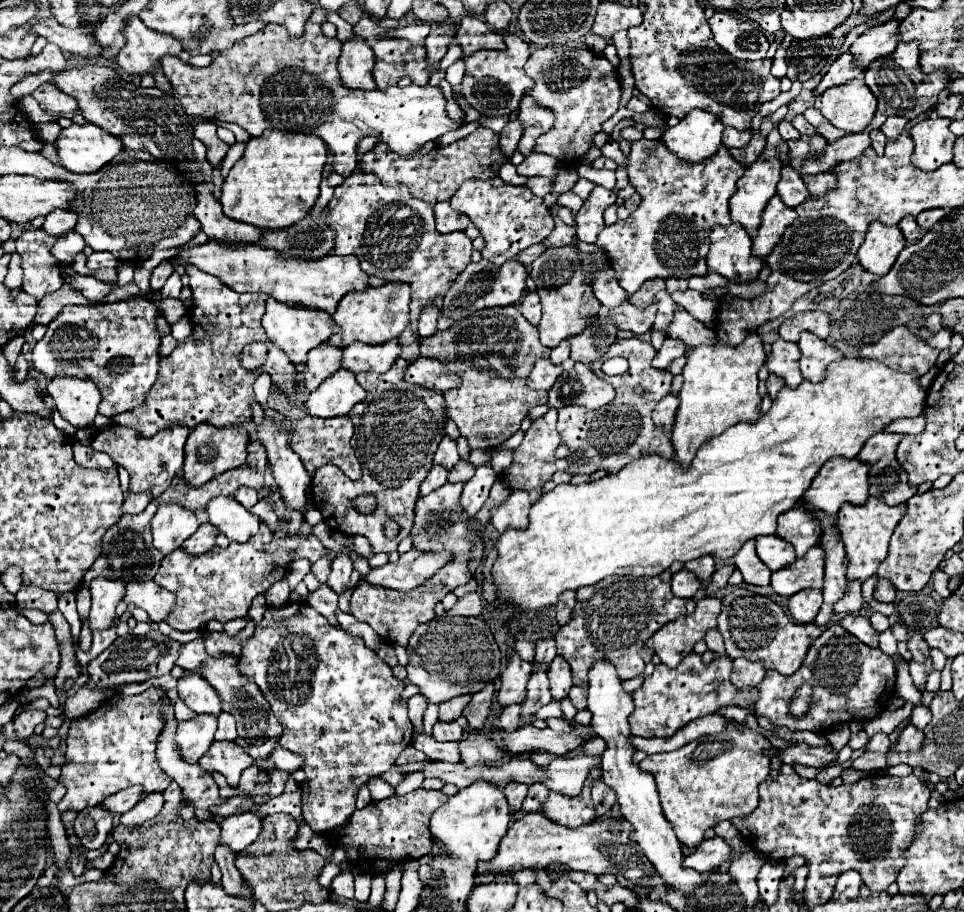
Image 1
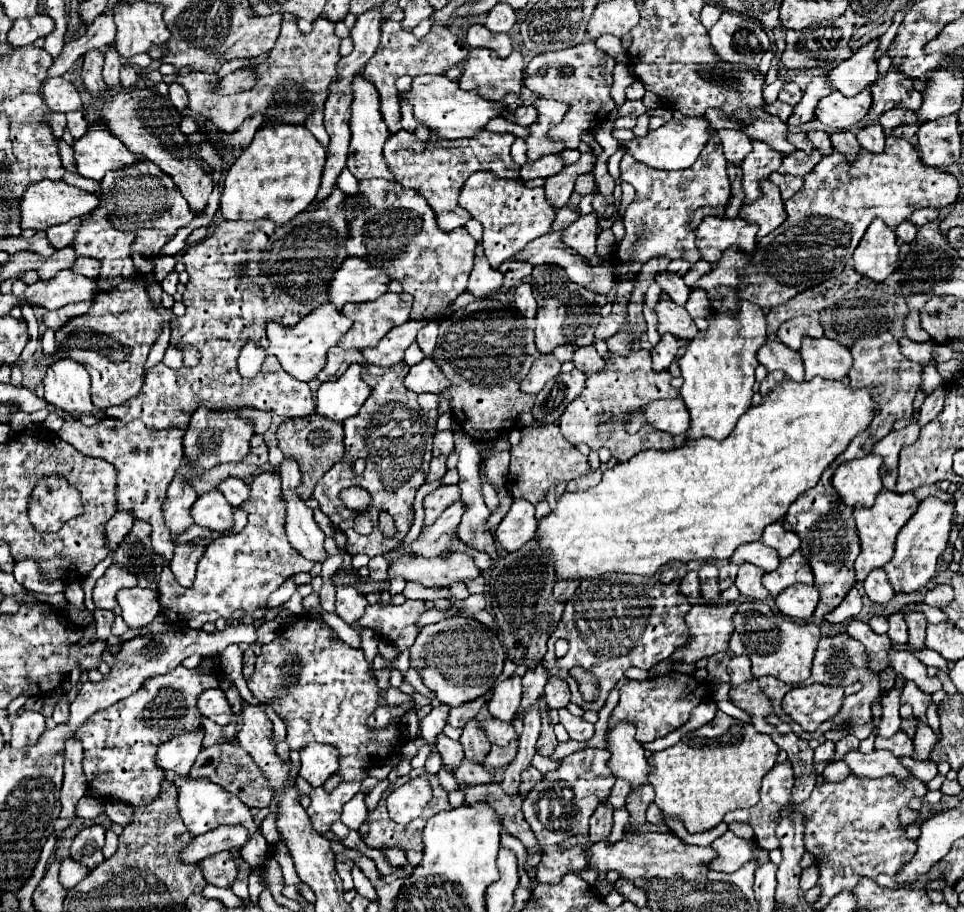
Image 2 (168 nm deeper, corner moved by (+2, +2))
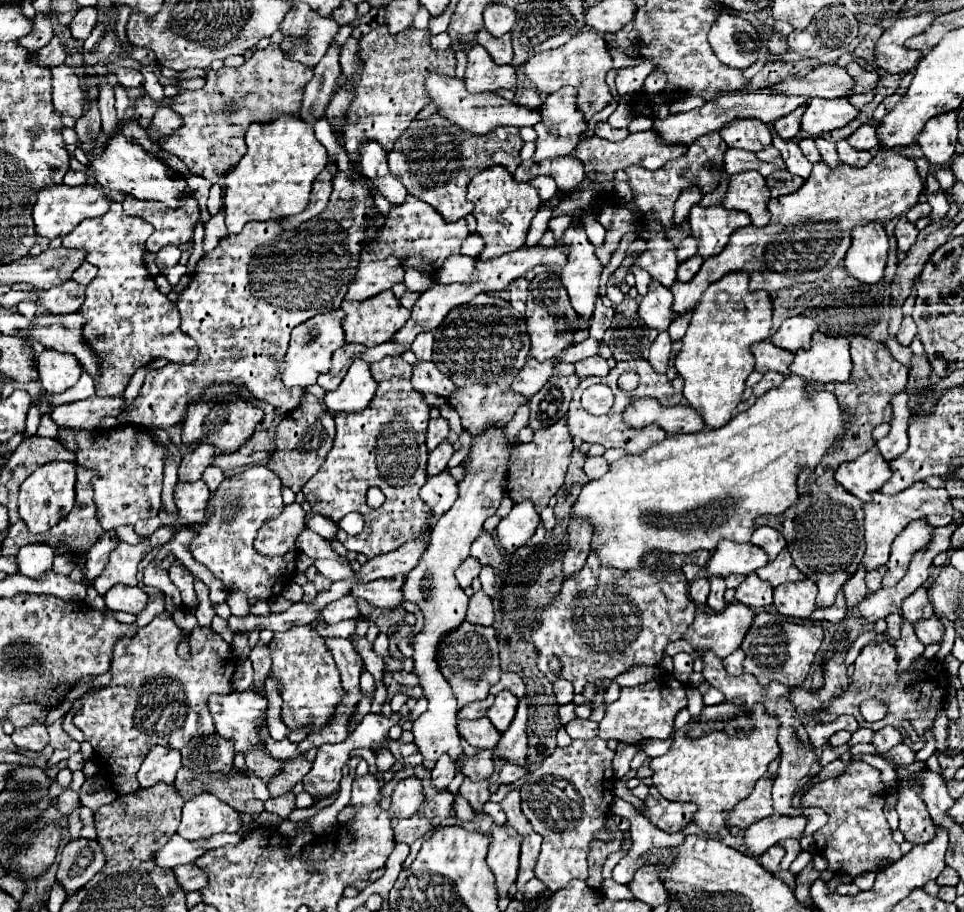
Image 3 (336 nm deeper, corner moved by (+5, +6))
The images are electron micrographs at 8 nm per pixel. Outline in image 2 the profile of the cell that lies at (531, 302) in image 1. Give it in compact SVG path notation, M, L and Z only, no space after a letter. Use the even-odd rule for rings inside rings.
M519 284L515 290L515 306L525 318L535 318L537 314L537 302L533 298L531 284Z

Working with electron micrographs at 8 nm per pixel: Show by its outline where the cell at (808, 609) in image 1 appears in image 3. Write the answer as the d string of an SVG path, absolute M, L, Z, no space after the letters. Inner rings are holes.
M810 578L802 582L786 582L774 588L774 606L788 618L810 618L816 610L816 586Z

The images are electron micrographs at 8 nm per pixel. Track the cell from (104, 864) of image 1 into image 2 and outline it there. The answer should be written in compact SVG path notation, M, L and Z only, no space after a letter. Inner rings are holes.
M67 858L61 863L59 880L63 887L69 891L81 880L83 880L89 873L90 870L82 866L79 862L76 862L71 858Z

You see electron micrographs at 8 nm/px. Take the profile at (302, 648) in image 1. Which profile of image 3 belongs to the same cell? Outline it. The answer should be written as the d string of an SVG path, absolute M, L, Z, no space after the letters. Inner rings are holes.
M294 626L286 632L276 632L268 648L272 654L272 674L282 682L282 722L290 730L320 730L330 722L336 704L344 696L340 672L324 638L320 638L310 626Z

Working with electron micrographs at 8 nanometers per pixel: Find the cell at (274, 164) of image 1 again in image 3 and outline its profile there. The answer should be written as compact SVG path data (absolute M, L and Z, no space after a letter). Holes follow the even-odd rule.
M282 114L274 122L266 124L252 124L246 132L246 146L248 152L238 162L238 166L224 176L226 190L224 190L224 214L226 214L226 226L228 232L240 234L242 228L252 222L266 222L266 220L282 220L294 214L300 214L308 206L310 190L316 180L316 176L326 168L328 154L326 148L316 140L312 124L304 122L298 114Z

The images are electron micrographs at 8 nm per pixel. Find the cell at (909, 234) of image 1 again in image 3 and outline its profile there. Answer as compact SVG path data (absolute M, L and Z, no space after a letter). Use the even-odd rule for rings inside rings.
M900 218L896 228L894 228L894 234L896 234L896 240L898 240L898 252L908 252L912 248L912 244L916 242L918 228L912 222Z

